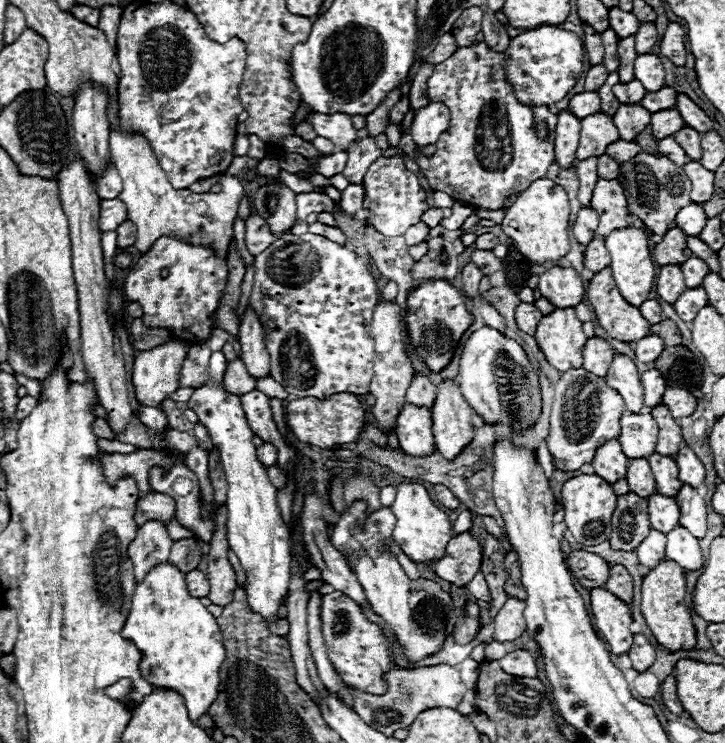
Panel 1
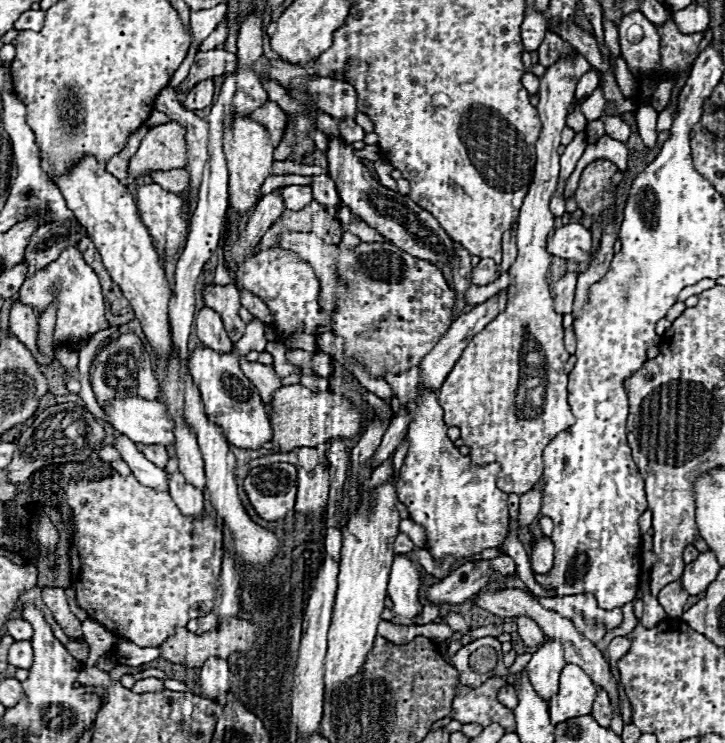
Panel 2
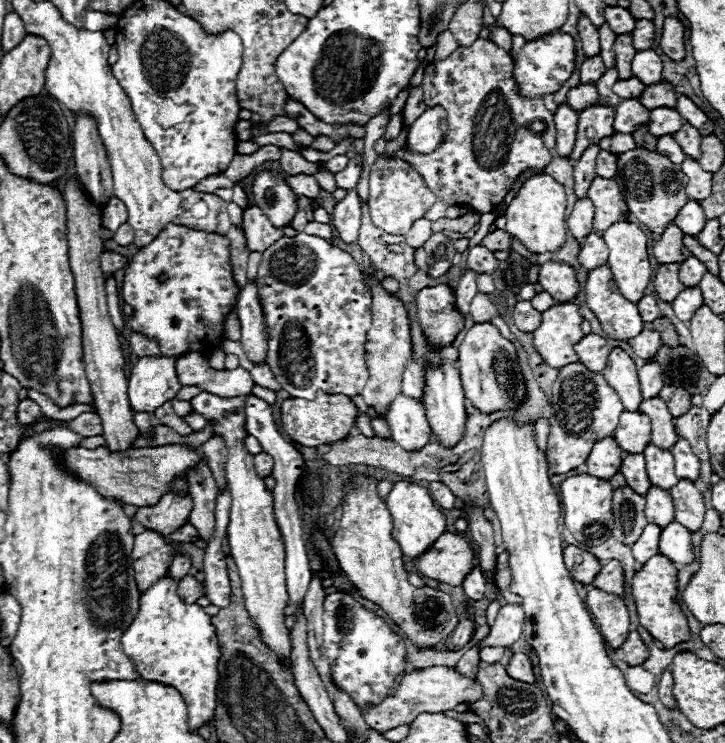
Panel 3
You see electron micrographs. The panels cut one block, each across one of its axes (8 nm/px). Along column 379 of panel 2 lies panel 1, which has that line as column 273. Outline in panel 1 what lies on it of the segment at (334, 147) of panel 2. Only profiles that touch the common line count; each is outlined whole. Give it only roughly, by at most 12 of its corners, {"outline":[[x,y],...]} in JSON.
{"outline":[[260,186],[254,208],[276,234],[296,222],[296,194]]}

